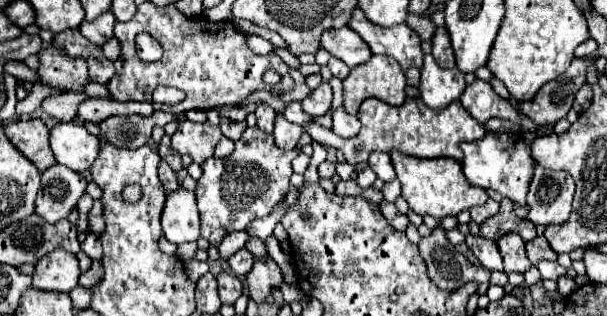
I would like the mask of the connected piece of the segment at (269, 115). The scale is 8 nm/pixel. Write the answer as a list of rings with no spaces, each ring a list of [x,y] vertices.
[[[259,105],[255,115],[257,115],[257,127],[261,131],[265,131],[265,133],[273,133],[273,125],[275,125],[277,113],[269,105]]]

